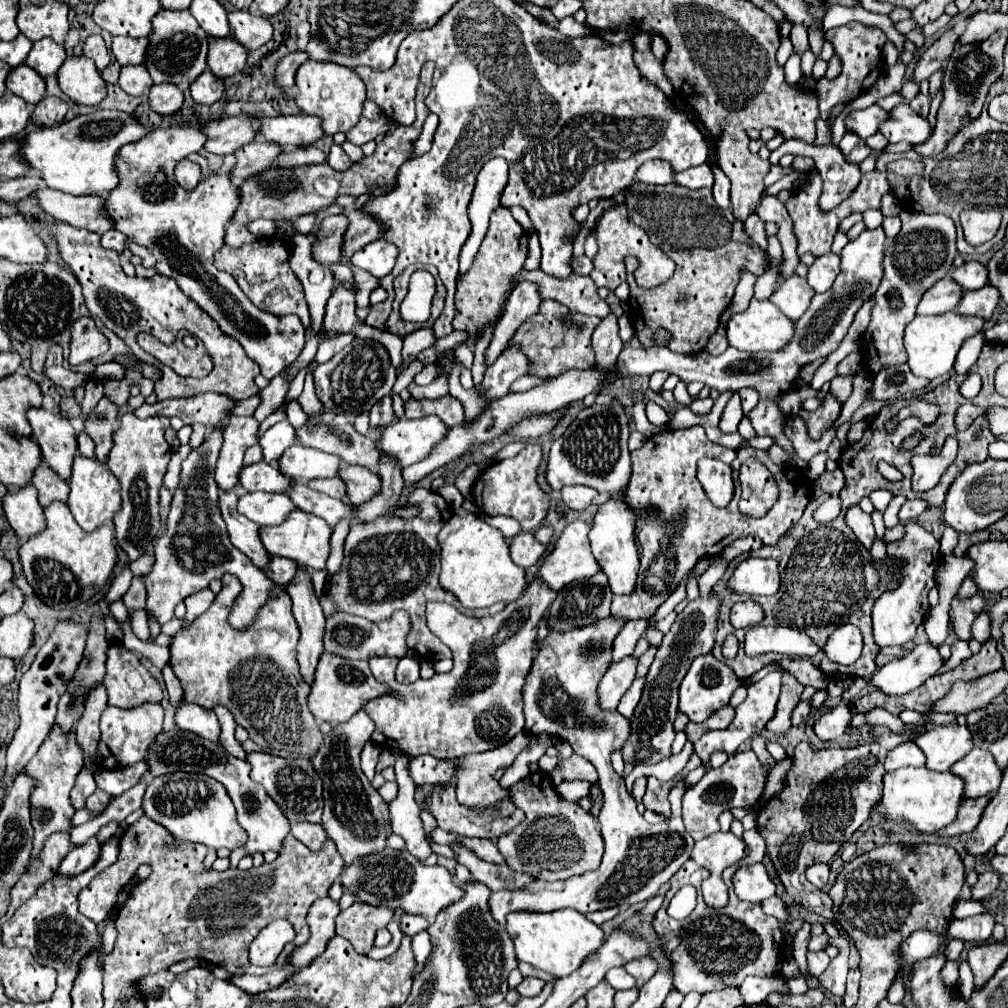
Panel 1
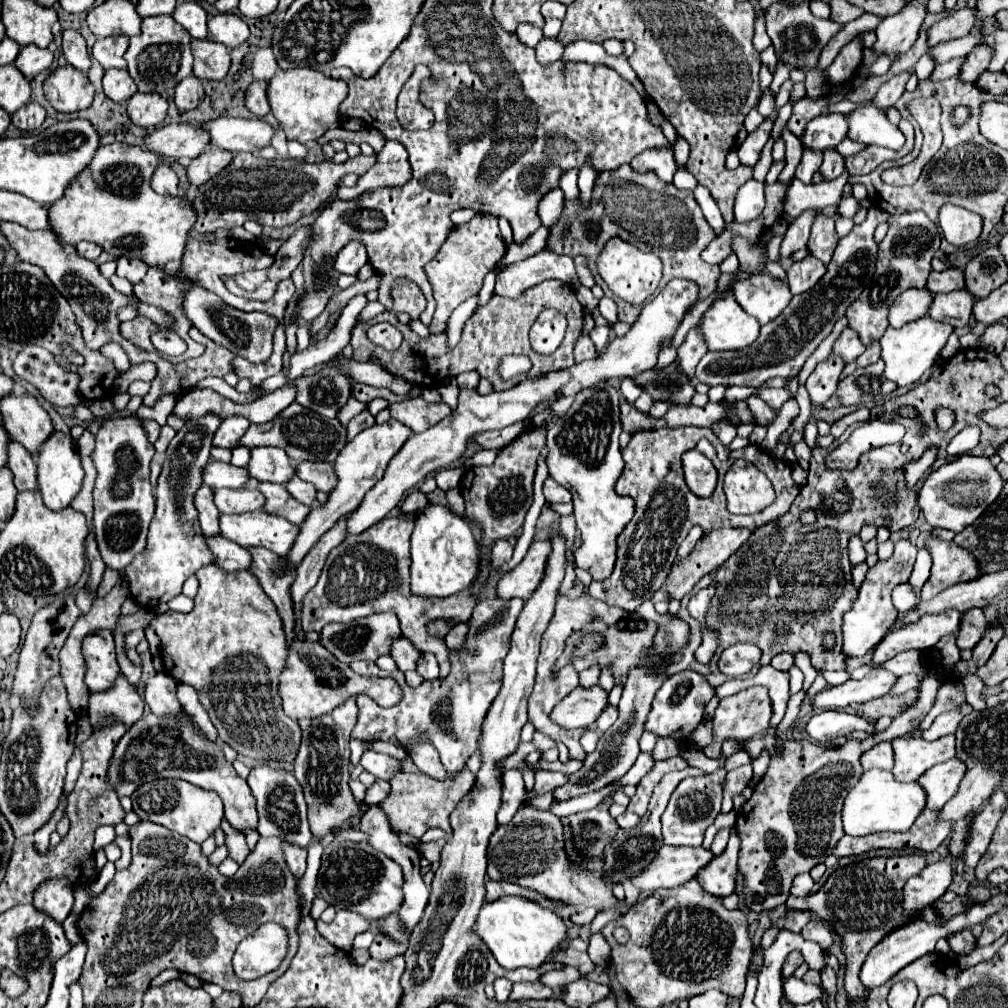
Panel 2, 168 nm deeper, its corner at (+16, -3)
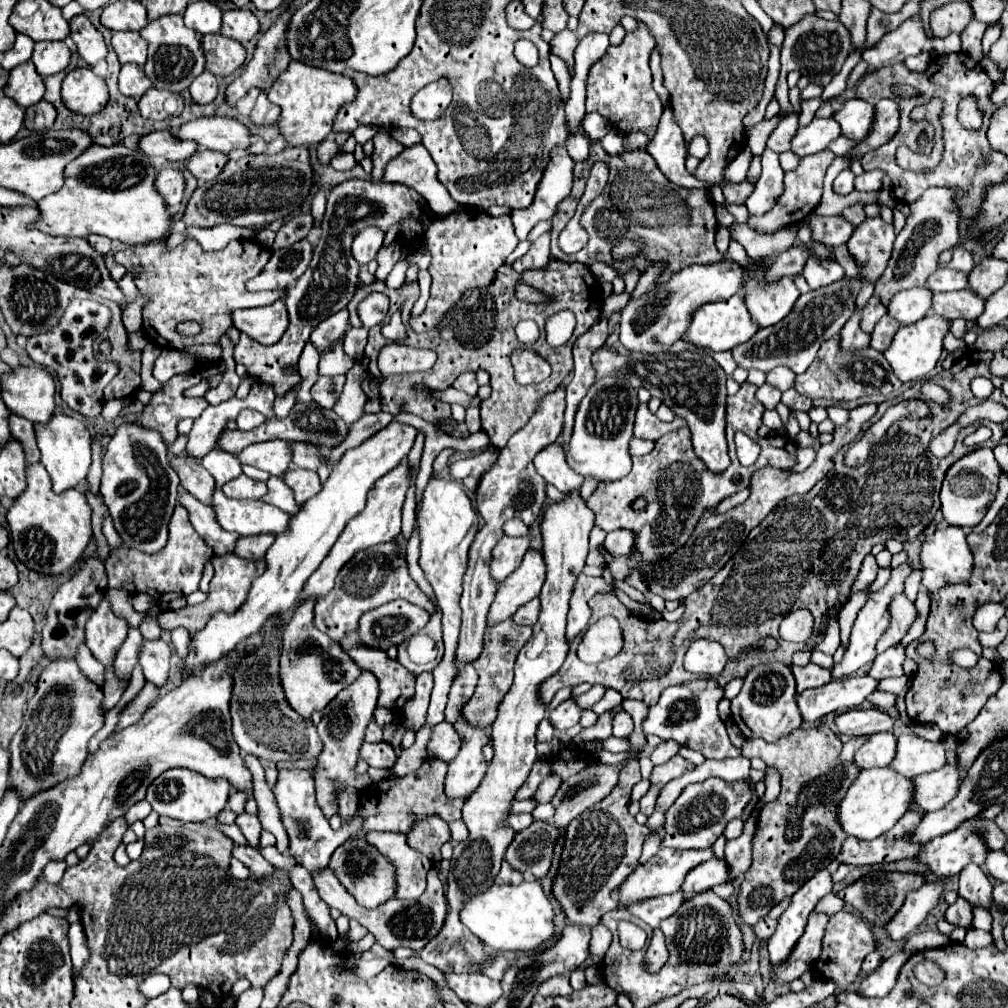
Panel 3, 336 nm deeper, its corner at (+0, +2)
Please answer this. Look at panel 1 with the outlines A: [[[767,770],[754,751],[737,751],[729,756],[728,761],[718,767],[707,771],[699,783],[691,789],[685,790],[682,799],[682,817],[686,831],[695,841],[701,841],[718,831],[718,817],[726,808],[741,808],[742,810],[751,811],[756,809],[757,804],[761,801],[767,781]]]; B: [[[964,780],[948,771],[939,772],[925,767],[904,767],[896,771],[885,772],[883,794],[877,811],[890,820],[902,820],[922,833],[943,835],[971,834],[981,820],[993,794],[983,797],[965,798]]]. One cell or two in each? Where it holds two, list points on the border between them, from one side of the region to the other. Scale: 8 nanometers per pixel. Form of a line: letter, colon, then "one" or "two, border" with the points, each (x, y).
A: one
B: two, border (964, 797), (959, 804), (955, 821), (941, 828), (936, 834)

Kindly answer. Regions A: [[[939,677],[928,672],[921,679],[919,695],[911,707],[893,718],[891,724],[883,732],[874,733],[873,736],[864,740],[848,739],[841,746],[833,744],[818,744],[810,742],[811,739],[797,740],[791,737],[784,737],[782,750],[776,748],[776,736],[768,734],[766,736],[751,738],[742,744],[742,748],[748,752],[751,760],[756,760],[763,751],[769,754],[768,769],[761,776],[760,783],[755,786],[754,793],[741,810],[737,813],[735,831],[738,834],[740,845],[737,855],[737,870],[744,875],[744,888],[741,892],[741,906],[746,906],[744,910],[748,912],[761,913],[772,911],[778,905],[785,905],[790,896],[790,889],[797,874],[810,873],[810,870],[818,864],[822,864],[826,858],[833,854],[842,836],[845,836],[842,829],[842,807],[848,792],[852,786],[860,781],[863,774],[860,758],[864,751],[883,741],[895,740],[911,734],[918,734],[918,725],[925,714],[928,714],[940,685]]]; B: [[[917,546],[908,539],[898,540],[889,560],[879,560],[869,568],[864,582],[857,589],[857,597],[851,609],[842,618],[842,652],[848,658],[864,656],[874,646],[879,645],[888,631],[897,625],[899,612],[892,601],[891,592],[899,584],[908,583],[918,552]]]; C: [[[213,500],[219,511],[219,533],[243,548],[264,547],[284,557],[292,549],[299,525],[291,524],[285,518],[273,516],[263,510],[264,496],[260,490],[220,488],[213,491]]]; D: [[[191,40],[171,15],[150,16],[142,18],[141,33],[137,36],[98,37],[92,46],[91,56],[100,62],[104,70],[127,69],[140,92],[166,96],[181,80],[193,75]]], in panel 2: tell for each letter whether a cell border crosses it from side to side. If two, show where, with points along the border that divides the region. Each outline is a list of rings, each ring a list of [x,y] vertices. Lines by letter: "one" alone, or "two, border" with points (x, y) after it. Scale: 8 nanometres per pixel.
A: one
B: one
C: two, border (262, 509), (241, 513), (219, 513)
D: two, border (129, 38), (123, 54), (127, 68)

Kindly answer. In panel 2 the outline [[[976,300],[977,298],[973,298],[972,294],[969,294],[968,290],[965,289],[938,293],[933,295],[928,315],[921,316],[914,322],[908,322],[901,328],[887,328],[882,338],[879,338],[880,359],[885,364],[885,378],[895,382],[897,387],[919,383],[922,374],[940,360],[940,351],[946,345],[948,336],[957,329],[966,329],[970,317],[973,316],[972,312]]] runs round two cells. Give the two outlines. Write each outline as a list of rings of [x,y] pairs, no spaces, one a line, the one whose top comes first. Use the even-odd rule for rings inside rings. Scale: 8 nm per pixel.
[[[968,290],[938,293],[933,295],[928,315],[932,320],[953,326],[954,329],[966,329],[977,298],[973,298]]]
[[[929,315],[921,316],[914,322],[908,322],[901,328],[887,328],[882,338],[879,338],[881,347],[880,359],[885,364],[885,378],[895,382],[897,387],[919,383],[921,376],[923,376],[922,374],[932,368],[936,361],[940,360],[940,351],[946,345],[948,336],[954,331],[956,329],[953,326],[932,320]]]

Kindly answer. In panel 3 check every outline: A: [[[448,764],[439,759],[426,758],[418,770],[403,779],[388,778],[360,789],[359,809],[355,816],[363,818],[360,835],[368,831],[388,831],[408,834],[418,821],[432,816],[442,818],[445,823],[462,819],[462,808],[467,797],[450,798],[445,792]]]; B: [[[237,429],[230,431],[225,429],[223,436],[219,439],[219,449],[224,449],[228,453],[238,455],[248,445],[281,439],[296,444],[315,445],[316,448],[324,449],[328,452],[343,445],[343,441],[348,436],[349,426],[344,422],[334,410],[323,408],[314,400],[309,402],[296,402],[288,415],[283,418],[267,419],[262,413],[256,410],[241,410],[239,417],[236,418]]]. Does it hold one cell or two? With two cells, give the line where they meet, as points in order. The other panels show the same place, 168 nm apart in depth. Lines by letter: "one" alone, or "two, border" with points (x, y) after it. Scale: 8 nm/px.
A: one
B: two, border (267, 419), (248, 430), (237, 429)

